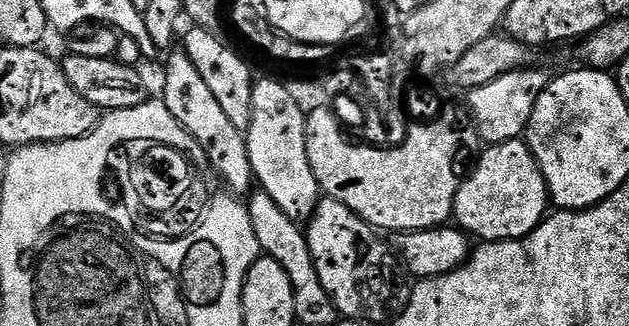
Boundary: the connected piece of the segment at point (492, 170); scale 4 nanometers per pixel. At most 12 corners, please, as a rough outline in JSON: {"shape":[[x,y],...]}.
{"shape":[[526,141],[486,147],[460,181],[458,229],[524,238],[549,195]]}

